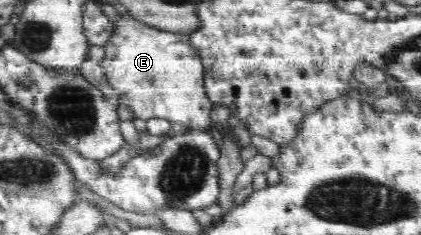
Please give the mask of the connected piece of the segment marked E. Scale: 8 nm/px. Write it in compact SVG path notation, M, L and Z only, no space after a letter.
M124 17L114 21L114 33L104 45L105 57L101 62L105 77L119 93L119 103L130 108L134 117L140 119L164 118L169 122L178 122L188 129L206 130L210 128L210 109L212 102L204 89L204 64L190 44L188 36L181 32L164 31L147 26L138 20Z

